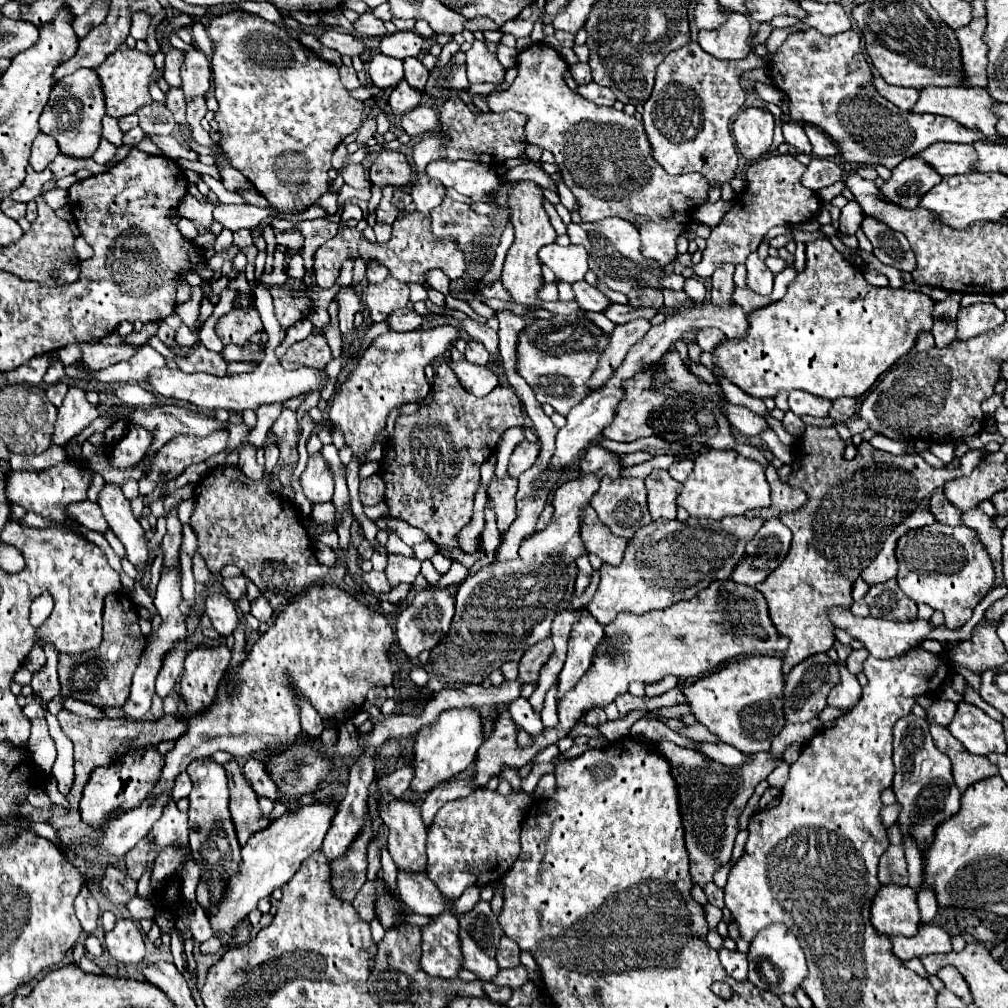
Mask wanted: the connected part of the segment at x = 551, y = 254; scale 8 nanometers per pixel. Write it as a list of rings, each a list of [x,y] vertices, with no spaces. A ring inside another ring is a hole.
[[[551,243],[539,251],[539,257],[543,265],[547,265],[559,281],[575,283],[575,281],[581,281],[589,271],[587,251],[581,245],[559,247],[557,243]]]

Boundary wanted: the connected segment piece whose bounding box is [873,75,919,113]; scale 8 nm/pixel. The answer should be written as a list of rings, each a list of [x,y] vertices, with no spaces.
[[[875,75],[875,81],[873,81],[873,83],[875,83],[877,91],[879,91],[885,99],[889,99],[893,105],[897,105],[901,111],[905,111],[905,113],[913,111],[913,107],[915,107],[915,103],[917,103],[917,95],[919,95],[917,89],[913,89],[913,87],[887,85],[885,79],[881,79],[881,75]]]

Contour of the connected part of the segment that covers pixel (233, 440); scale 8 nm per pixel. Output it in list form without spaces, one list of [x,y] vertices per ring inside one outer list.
[[[241,423],[238,425],[230,424],[229,425],[230,437],[228,445],[225,450],[233,451],[234,449],[236,449],[240,445],[241,440],[248,435],[248,432],[249,429],[245,423]]]

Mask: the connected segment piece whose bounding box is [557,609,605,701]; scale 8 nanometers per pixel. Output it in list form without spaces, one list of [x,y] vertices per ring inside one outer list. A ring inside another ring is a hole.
[[[583,609],[581,621],[573,627],[571,637],[569,637],[569,651],[567,651],[565,667],[559,673],[557,701],[561,701],[559,695],[565,695],[569,689],[573,689],[577,679],[581,679],[581,675],[585,675],[585,671],[591,665],[593,649],[603,639],[603,635],[605,635],[603,627]]]

